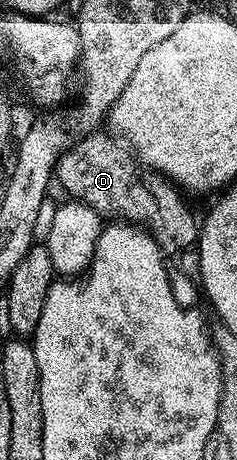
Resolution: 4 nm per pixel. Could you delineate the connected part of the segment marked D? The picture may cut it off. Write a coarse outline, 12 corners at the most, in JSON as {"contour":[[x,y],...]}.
{"contour":[[120,137],[78,138],[55,171],[70,199],[192,251],[182,191]]}

